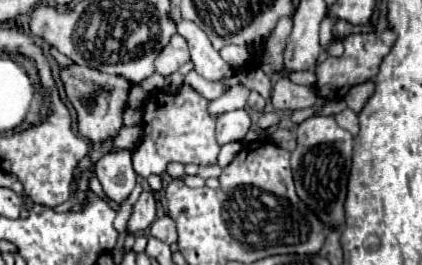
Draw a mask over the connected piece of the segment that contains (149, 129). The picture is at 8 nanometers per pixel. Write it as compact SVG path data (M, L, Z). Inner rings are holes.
M182 86L174 96L154 92L144 106L144 138L132 152L136 174L148 178L150 174L164 174L168 162L180 164L216 164L220 146L214 138L216 116L206 112L208 100L194 92L190 86Z

